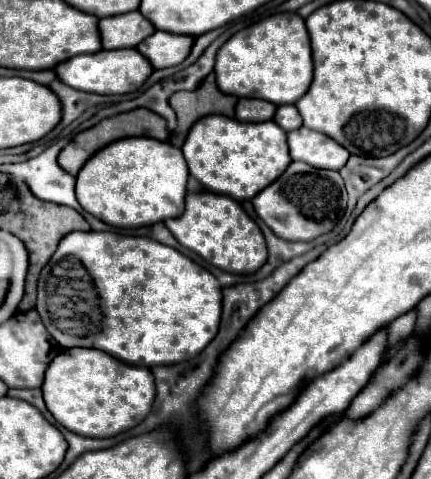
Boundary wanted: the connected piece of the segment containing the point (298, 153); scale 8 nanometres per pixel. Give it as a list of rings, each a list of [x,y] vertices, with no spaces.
[[[306,126],[288,134],[288,146],[292,160],[302,160],[310,166],[328,170],[340,170],[350,156],[348,150],[336,144],[332,138]]]

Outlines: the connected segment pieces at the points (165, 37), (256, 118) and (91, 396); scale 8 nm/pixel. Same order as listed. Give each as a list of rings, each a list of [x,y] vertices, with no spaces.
[[[156,30],[136,48],[150,60],[154,68],[168,68],[180,64],[190,54],[192,44],[194,44],[192,36],[178,36],[164,30]]]
[[[240,98],[238,106],[236,106],[236,118],[244,120],[244,122],[264,122],[264,120],[272,120],[272,114],[276,112],[276,106],[272,106],[270,102],[264,100],[248,100],[248,98]]]
[[[70,348],[48,366],[42,384],[44,402],[68,430],[88,438],[110,438],[140,424],[154,402],[156,388],[148,368],[130,366],[94,348]]]

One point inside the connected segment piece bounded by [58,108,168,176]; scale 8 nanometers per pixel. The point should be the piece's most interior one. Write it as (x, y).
(140, 122)

